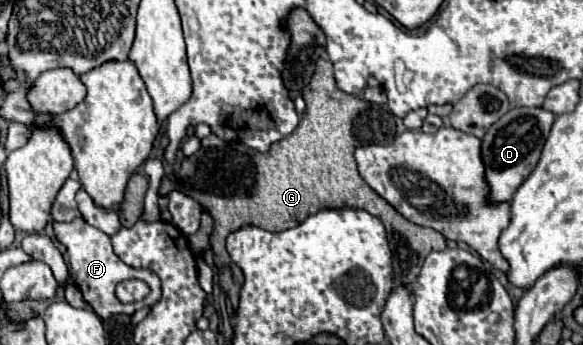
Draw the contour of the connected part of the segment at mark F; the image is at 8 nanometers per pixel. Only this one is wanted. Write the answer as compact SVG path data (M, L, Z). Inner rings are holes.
M82 217L70 221L70 223L58 223L54 221L54 235L56 239L66 247L68 253L68 265L72 269L72 279L78 285L78 289L84 295L84 301L100 315L100 317L110 317L110 315L132 315L134 311L142 309L142 307L150 307L160 299L160 279L156 273L148 271L148 269L134 269L130 265L126 265L124 261L120 261L120 257L116 257L114 249L112 249L112 241L106 233L90 227ZM130 279L140 279L150 287L150 293L136 303L122 303L116 297L116 285L120 285L122 281L130 281Z

